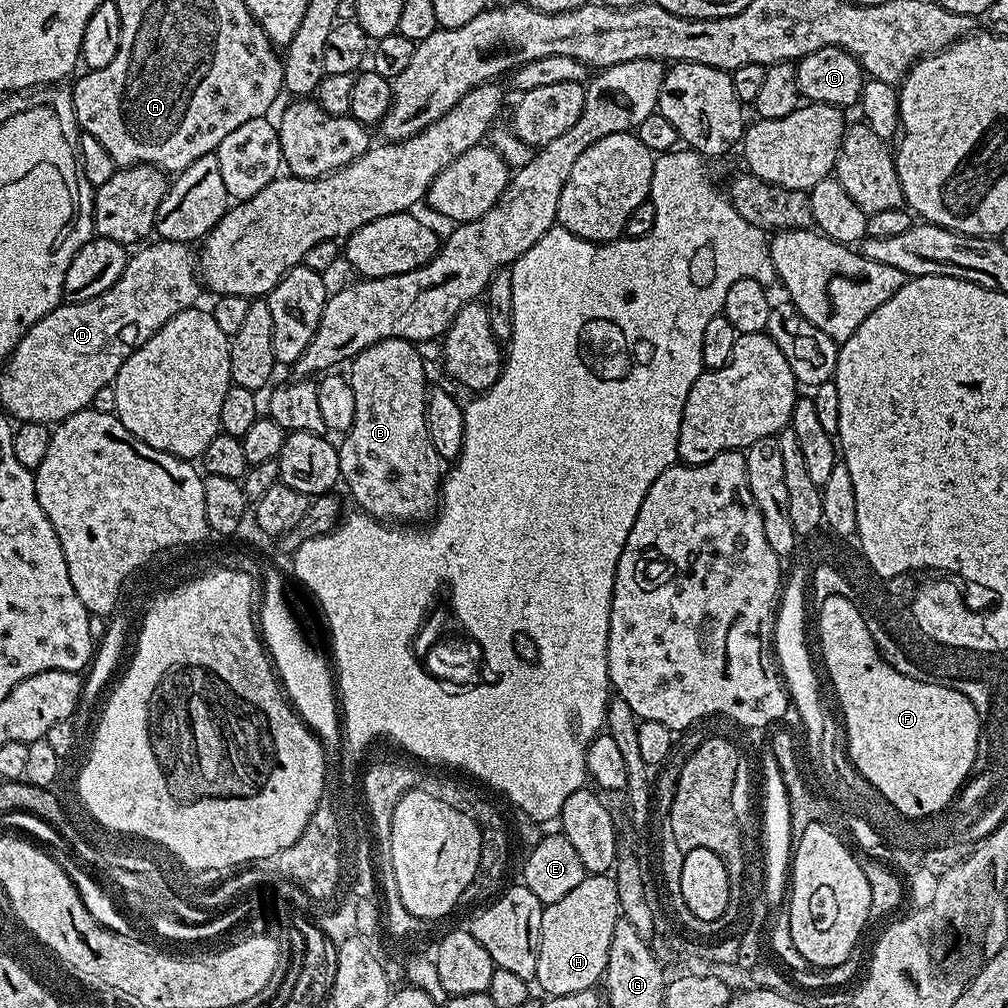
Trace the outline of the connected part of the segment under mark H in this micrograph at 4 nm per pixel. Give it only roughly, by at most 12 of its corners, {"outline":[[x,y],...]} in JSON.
{"outline":[[611,875],[544,905],[535,983],[552,998],[604,979],[622,919]]}

